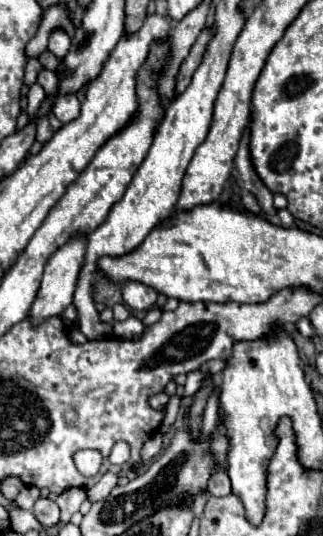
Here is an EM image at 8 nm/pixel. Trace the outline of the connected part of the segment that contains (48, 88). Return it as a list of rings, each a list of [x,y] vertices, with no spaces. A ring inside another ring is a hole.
[[[42,69],[42,71],[38,73],[38,79],[36,79],[36,81],[44,87],[44,91],[46,91],[48,95],[56,93],[58,79],[56,79],[56,73],[54,73],[54,71],[46,71],[46,69]]]

